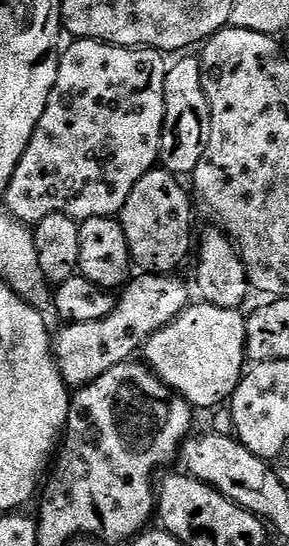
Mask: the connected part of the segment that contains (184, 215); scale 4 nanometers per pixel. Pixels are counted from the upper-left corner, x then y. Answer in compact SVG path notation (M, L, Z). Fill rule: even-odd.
M162 167L150 169L143 178L133 187L133 191L129 191L129 199L125 199L125 207L118 213L117 220L123 225L125 231L125 239L129 243L129 251L131 252L131 260L136 266L140 265L143 273L165 273L174 274L175 269L187 257L187 252L192 252L193 237L191 241L191 205L193 209L193 201L183 190L184 183L174 173L167 172Z

